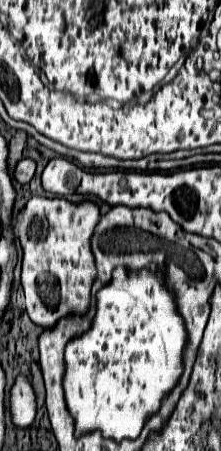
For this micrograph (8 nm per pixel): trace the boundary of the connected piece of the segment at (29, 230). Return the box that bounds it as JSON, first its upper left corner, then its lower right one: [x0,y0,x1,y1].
[16,197,100,329]

